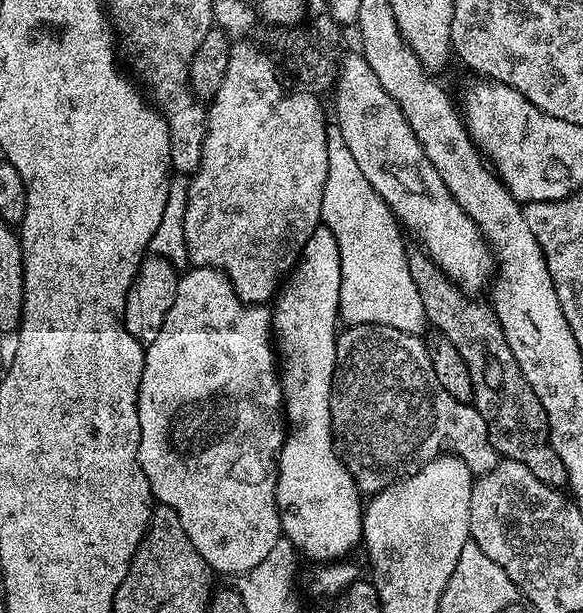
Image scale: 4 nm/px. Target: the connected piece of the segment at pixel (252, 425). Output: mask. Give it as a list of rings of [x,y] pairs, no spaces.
[[[194,267],[188,268],[189,272],[182,274],[177,281],[175,289],[175,301],[171,301],[171,309],[167,309],[167,321],[163,321],[163,329],[159,329],[159,337],[155,337],[155,341],[151,341],[145,347],[145,364],[143,365],[143,377],[139,381],[139,393],[137,394],[137,416],[139,417],[139,453],[137,460],[143,469],[143,473],[149,482],[149,490],[153,492],[153,498],[162,507],[170,507],[179,517],[179,525],[183,525],[183,533],[187,533],[187,537],[191,539],[191,545],[195,545],[195,549],[199,553],[199,557],[203,557],[203,561],[209,566],[210,572],[221,575],[230,575],[236,577],[247,573],[251,569],[255,569],[255,565],[259,565],[259,561],[263,561],[263,557],[267,557],[267,553],[271,553],[271,549],[275,547],[278,539],[282,538],[281,518],[279,517],[279,509],[277,508],[277,456],[281,454],[281,446],[285,440],[285,432],[287,424],[283,414],[283,400],[281,397],[281,376],[279,374],[279,360],[275,354],[275,340],[273,337],[273,316],[268,306],[260,303],[244,303],[235,293],[235,289],[231,285],[231,281],[222,271],[217,271],[214,267]]]

